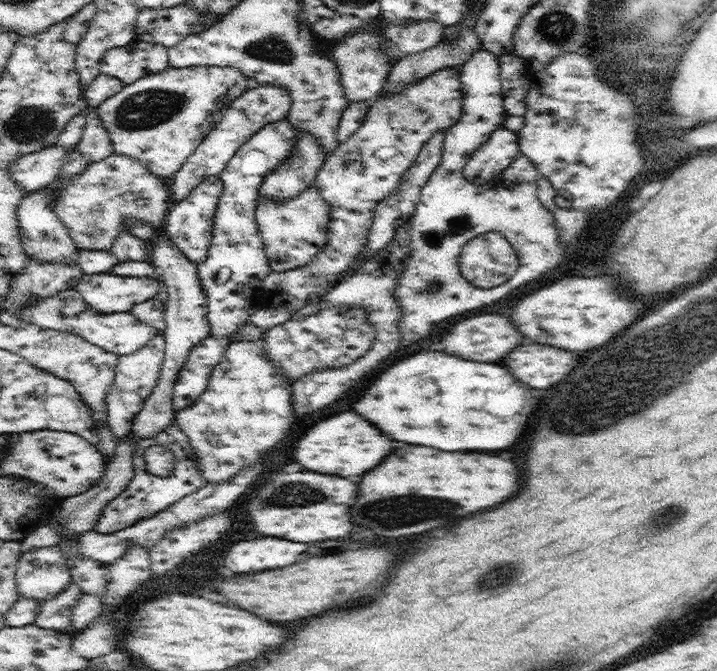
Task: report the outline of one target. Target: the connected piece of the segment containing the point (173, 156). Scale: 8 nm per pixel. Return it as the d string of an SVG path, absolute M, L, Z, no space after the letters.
M233 66L165 68L159 74L125 86L123 92L109 98L99 106L99 118L111 136L115 154L127 154L139 160L163 184L169 184L205 136L219 126L231 102L247 92L245 80L245 74Z

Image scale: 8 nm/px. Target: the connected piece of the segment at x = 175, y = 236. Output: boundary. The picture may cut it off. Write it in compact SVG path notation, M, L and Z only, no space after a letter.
M219 176L203 178L199 186L181 202L175 202L175 206L169 208L167 216L163 218L165 236L171 238L171 242L195 264L205 262L209 256L209 246L213 240L213 226L215 226L215 212L219 208L219 200L223 194L223 180Z

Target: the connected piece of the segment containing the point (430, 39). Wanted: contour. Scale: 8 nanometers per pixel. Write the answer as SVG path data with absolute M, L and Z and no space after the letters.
M417 20L401 26L387 26L383 32L385 44L381 46L385 54L399 62L409 54L419 54L437 46L443 40L445 26L433 20Z

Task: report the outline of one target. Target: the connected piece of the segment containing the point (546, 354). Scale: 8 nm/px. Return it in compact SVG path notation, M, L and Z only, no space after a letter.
M521 342L503 356L501 364L529 388L545 388L569 374L577 364L577 358L565 350L539 346L535 342Z

